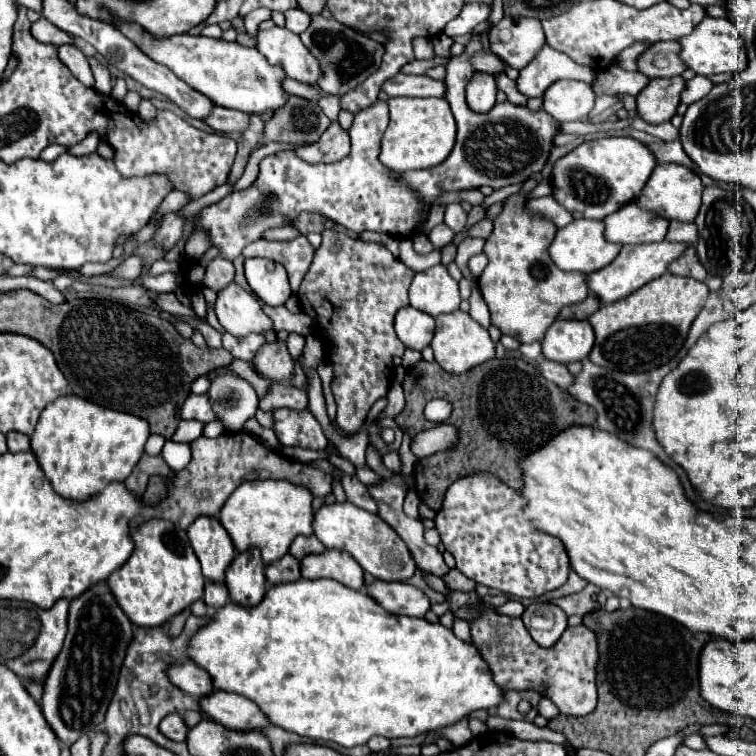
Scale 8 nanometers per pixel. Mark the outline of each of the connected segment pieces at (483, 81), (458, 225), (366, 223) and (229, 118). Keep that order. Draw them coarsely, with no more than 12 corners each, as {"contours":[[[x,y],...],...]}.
{"contours":[[[475,73],[467,103],[477,113],[495,105],[495,77]],[[459,203],[445,207],[443,223],[455,233],[465,227],[467,213]],[[385,101],[351,153],[269,155],[257,181],[195,219],[229,261],[301,211],[413,237],[423,199],[379,161]],[[215,105],[203,119],[213,131],[243,131],[249,117]]]}

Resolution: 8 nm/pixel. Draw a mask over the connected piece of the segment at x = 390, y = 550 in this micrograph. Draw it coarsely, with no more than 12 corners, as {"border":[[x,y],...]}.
{"border":[[349,501],[315,513],[315,537],[375,579],[407,581],[415,561],[383,519]]}

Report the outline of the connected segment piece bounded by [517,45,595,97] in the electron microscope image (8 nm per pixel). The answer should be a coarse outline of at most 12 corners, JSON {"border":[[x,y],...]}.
{"border":[[543,45],[521,69],[517,85],[527,97],[541,97],[559,79],[591,83],[589,67]]}

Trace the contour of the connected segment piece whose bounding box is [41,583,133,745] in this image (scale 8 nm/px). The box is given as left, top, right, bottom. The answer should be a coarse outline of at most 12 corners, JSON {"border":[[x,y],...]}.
{"border":[[107,583],[71,601],[43,683],[65,745],[103,723],[131,621]]}

